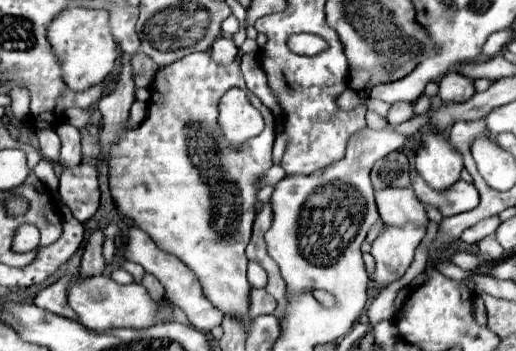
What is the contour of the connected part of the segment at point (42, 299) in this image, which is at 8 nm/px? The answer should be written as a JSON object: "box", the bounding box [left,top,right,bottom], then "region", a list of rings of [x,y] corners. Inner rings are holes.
{"box":[34,275,76,319],"region":[[[70,275],[68,277],[62,277],[60,281],[56,281],[54,285],[42,289],[36,299],[34,299],[34,305],[36,307],[42,307],[46,311],[52,311],[56,315],[62,315],[66,319],[76,319],[76,313],[72,311],[72,307],[66,303],[66,287],[70,283]]]}

